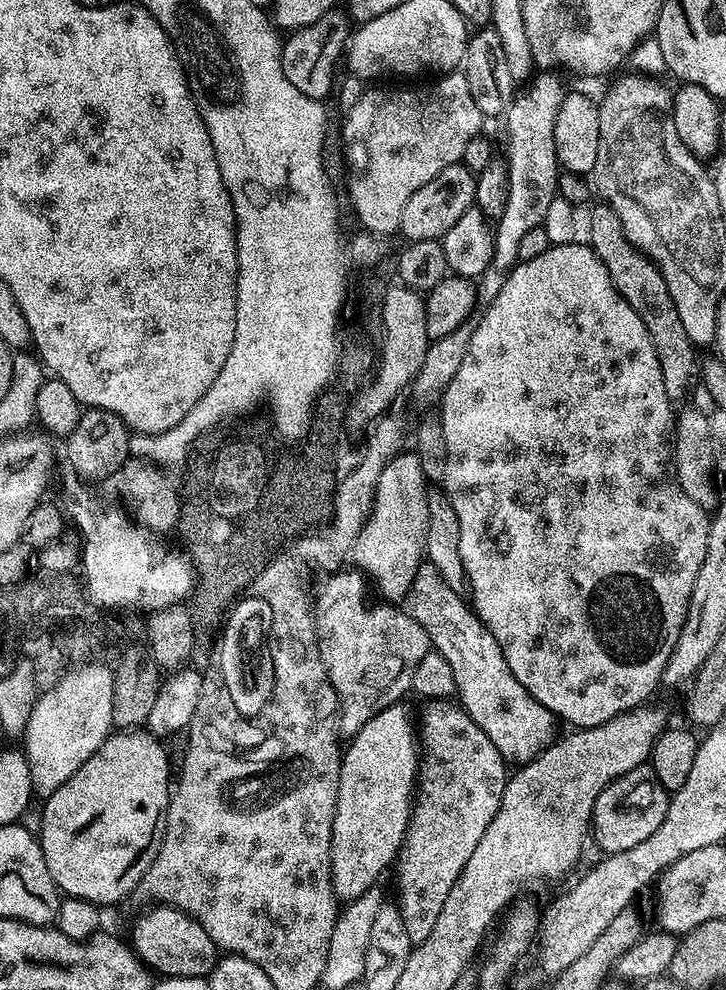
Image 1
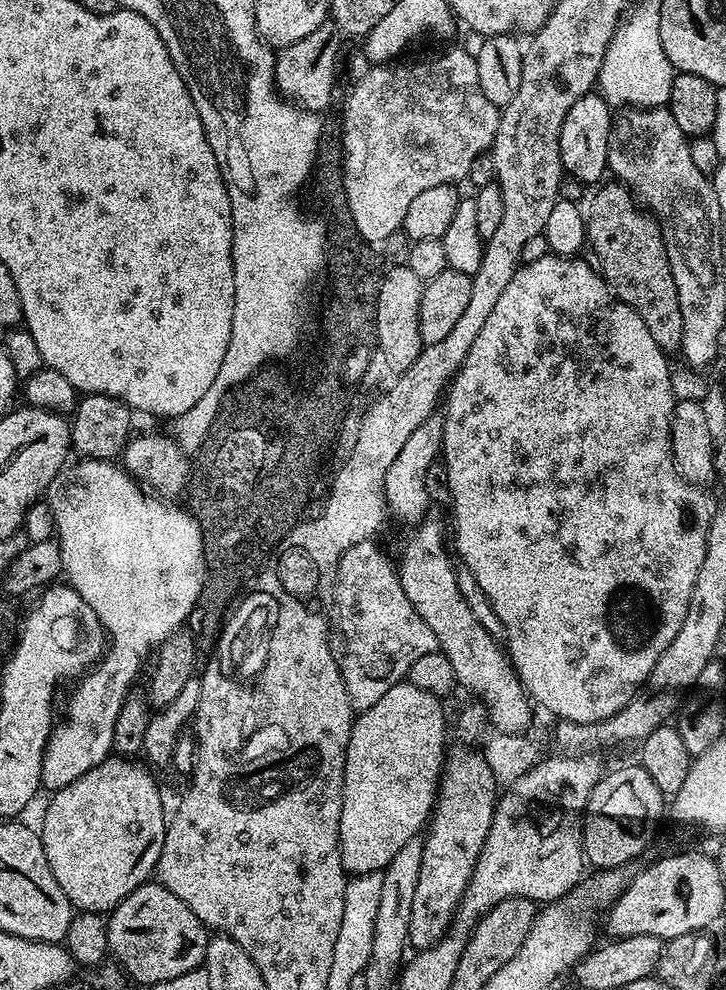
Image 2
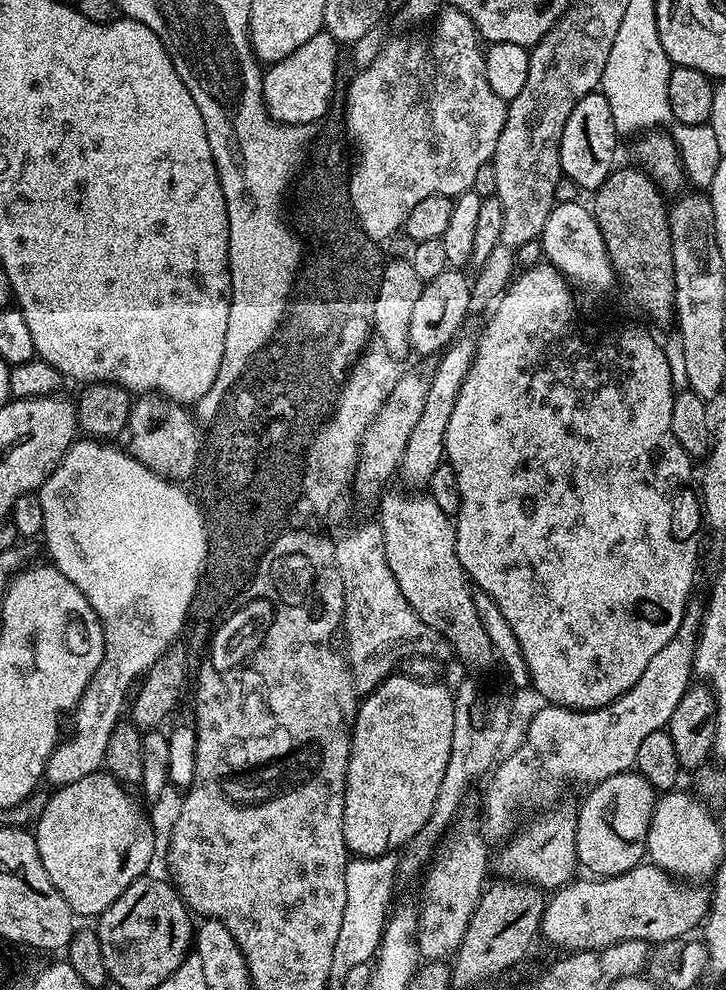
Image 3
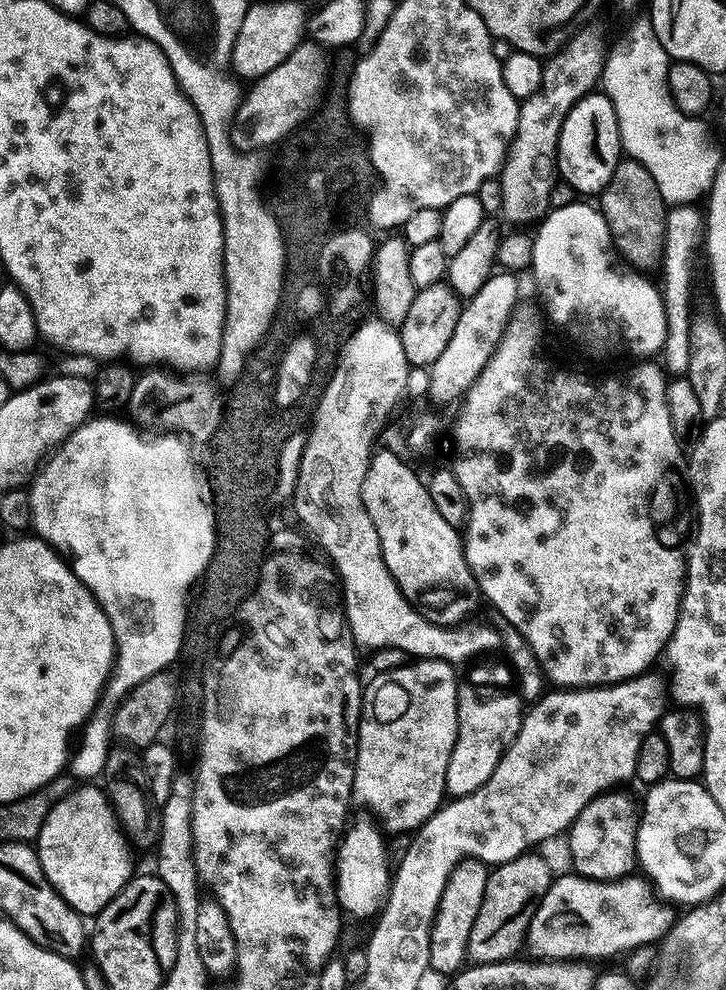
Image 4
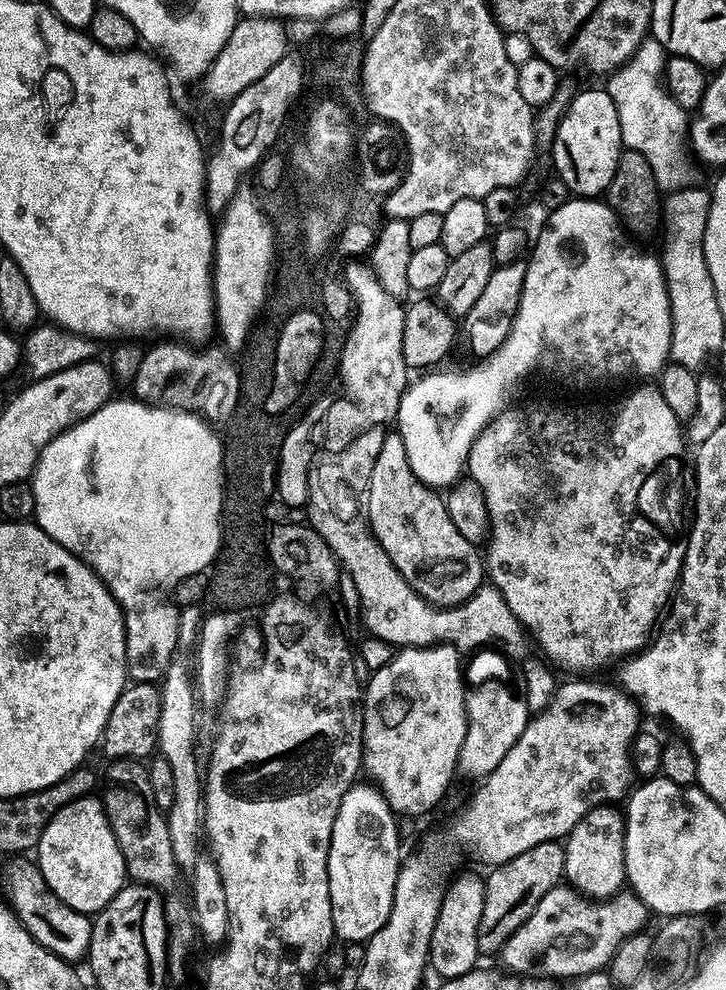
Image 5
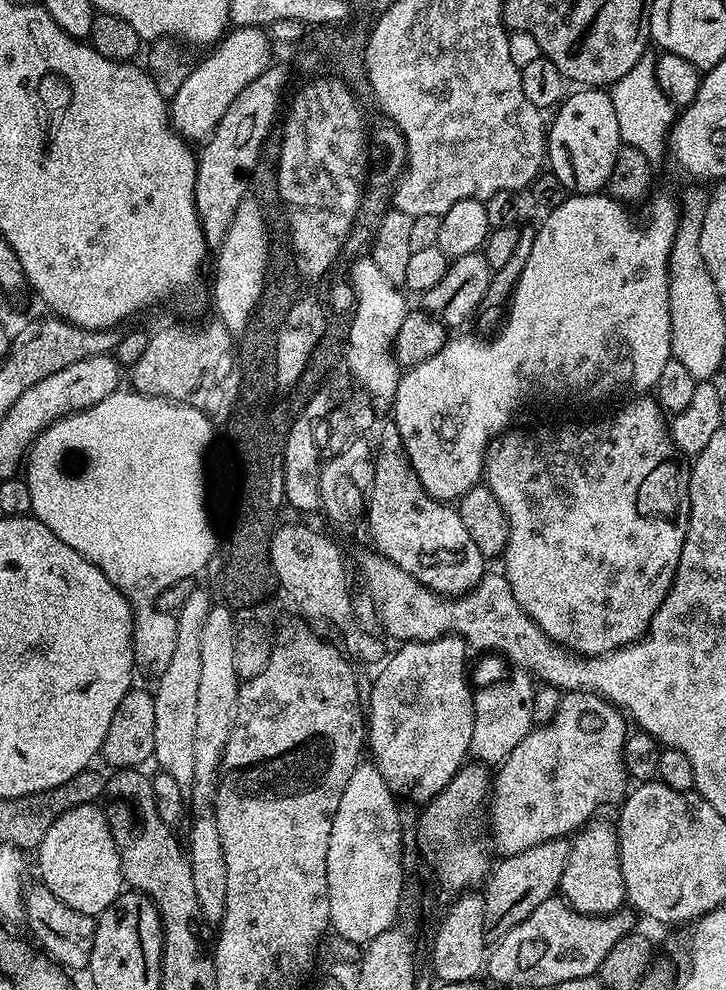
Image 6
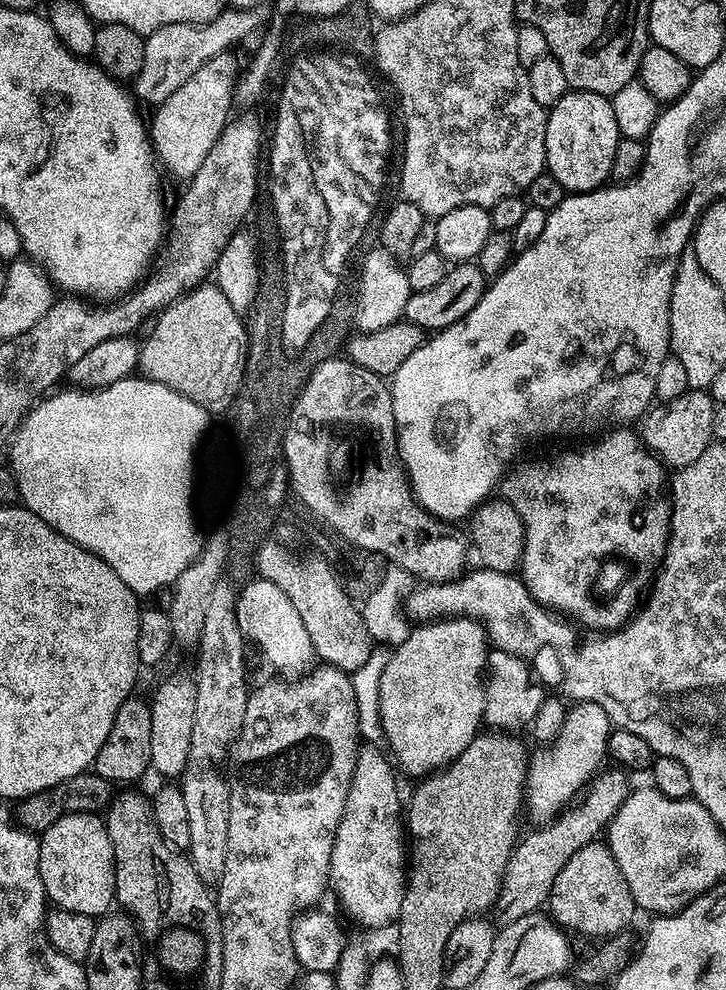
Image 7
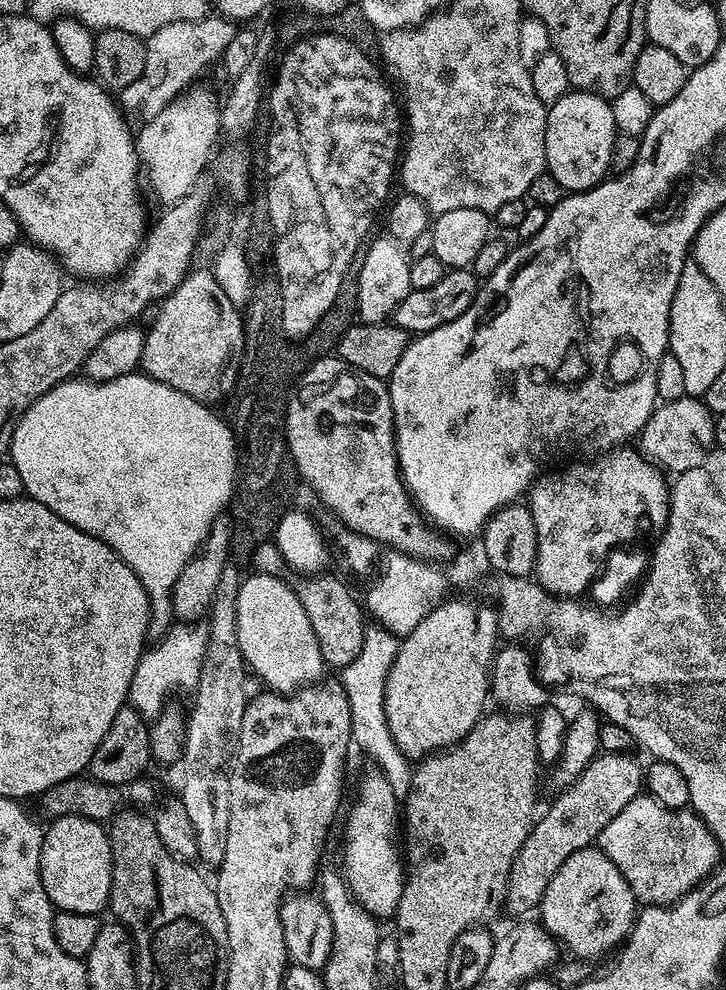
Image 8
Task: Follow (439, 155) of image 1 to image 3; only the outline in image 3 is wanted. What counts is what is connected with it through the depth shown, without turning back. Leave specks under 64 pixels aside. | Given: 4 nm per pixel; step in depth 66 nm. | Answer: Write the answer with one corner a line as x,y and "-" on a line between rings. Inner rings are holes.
451,6
441,7
437,11
434,19
427,26
420,26
417,32
408,32
405,36
396,36
381,51
375,53
374,62
370,63
366,69
355,73
352,85
348,88
348,101
344,104
344,120
348,123
348,132
352,135
352,140
356,143
356,169
351,169
348,176
348,201
352,203
352,213
356,215
356,221
360,223
360,228
369,240
383,242
387,236
392,236
395,232
399,233
404,227
406,218
422,198
431,196
450,196
458,197
464,192
471,192
474,178
477,171
482,166
490,163
498,134
502,134
502,126
506,122
508,105
494,90
490,90
490,82
486,82
486,62
484,61
485,49
476,28
472,25
472,20
466,18

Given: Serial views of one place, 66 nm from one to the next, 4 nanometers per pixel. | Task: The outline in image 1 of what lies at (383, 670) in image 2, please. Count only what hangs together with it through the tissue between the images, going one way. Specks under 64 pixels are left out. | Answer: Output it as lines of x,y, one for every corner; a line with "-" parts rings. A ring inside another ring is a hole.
346,568
343,574
328,584
322,596
322,614
320,614
320,644
323,648
321,658
328,673
336,695
340,697
338,727
345,737
355,736
374,714
386,710
392,704
399,704
405,699
404,695
411,693
412,679
416,667
422,658
430,651
428,635
418,622
403,607
384,602
381,608
368,608
367,579
362,572
354,568

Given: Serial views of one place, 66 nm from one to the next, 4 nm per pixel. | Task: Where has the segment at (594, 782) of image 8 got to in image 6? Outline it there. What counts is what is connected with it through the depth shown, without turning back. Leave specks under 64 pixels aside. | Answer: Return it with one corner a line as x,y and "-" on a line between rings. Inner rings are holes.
567,839
547,840
530,850
522,850
513,856
503,857
500,865
491,869
483,889
484,934
489,941
495,942
505,936
518,922
530,918
542,902
557,895
560,879
568,861
570,844
-
488,888
488,889
487,889

